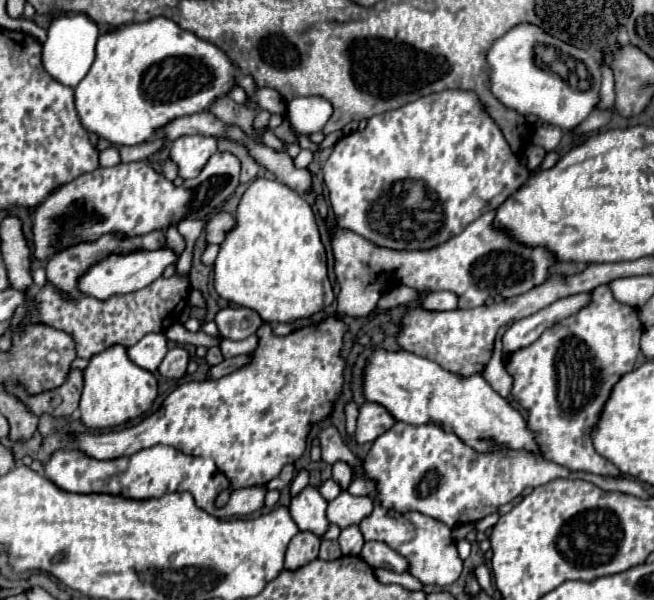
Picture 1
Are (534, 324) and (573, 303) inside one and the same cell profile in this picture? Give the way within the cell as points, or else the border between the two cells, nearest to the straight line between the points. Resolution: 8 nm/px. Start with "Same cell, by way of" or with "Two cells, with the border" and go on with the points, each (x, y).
Same cell, by way of (534, 323)

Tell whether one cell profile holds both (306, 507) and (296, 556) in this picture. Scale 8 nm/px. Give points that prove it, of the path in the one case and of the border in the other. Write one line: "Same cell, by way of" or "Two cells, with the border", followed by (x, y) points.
Two cells, with the border (300, 530), (310, 531), (311, 533), (314, 533), (315, 535), (318, 535), (321, 538)

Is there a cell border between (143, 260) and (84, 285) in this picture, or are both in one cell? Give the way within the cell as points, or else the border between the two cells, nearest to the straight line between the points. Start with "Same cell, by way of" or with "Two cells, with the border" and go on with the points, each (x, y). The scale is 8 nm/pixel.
Same cell, by way of (131, 269), (92, 286)

